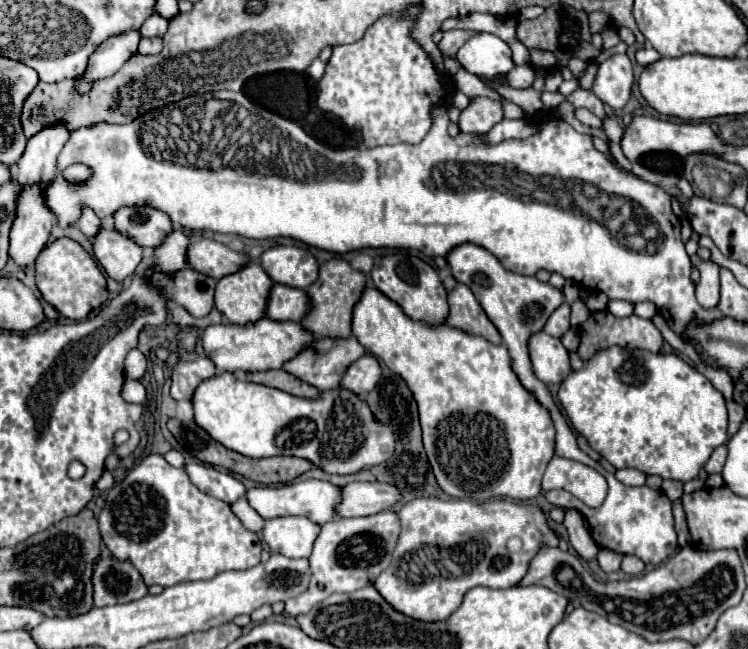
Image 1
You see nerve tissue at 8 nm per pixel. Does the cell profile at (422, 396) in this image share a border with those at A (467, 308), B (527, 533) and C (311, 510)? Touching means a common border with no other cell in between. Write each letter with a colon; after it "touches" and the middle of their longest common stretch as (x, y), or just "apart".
A: touches (473, 334)
B: touches (499, 497)
C: apart

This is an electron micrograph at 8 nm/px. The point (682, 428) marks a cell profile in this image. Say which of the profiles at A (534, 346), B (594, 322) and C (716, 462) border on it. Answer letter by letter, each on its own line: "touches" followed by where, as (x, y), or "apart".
A: touches (564, 378)
B: touches (621, 346)
C: touches (711, 455)

